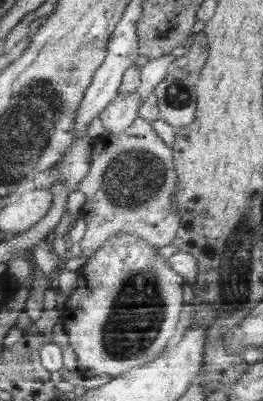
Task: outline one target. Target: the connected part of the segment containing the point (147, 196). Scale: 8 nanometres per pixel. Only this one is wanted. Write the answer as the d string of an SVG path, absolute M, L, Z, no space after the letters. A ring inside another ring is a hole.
M138 117L122 134L102 133L95 139L92 170L80 184L87 201L79 218L88 221L88 232L81 243L82 253L89 260L120 233L138 235L158 249L171 245L177 238L182 218L174 203L177 188L173 150L158 134L153 121Z

